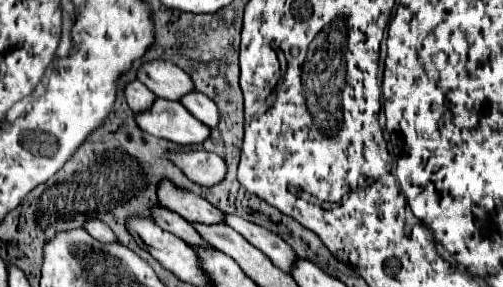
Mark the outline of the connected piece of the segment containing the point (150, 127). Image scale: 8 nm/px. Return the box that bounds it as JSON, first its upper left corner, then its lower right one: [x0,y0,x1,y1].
[135,99,211,145]

